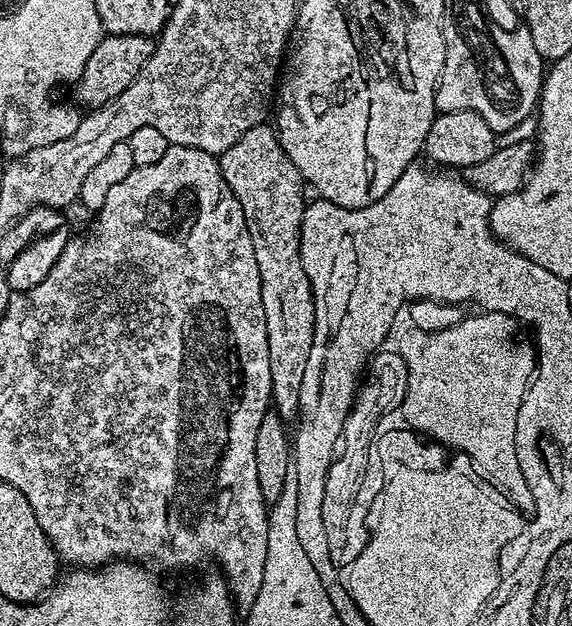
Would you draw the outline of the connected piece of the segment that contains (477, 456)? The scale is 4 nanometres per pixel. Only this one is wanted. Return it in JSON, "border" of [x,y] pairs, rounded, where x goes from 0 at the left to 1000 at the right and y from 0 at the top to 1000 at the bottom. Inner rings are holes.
{"border":[[[848,495],[832,502],[839,503],[813,502],[799,518],[766,530],[713,526],[701,538],[696,559],[713,591],[713,620],[703,658],[724,685],[818,728],[823,744],[834,754],[839,751],[837,757],[876,791],[892,794],[904,816],[930,819],[935,813],[934,788],[927,788],[927,775],[920,775],[920,762],[913,762],[899,692],[906,679],[906,653],[923,626],[930,601],[937,597],[941,567],[928,546],[914,548],[902,542],[906,516],[893,502]]]}

